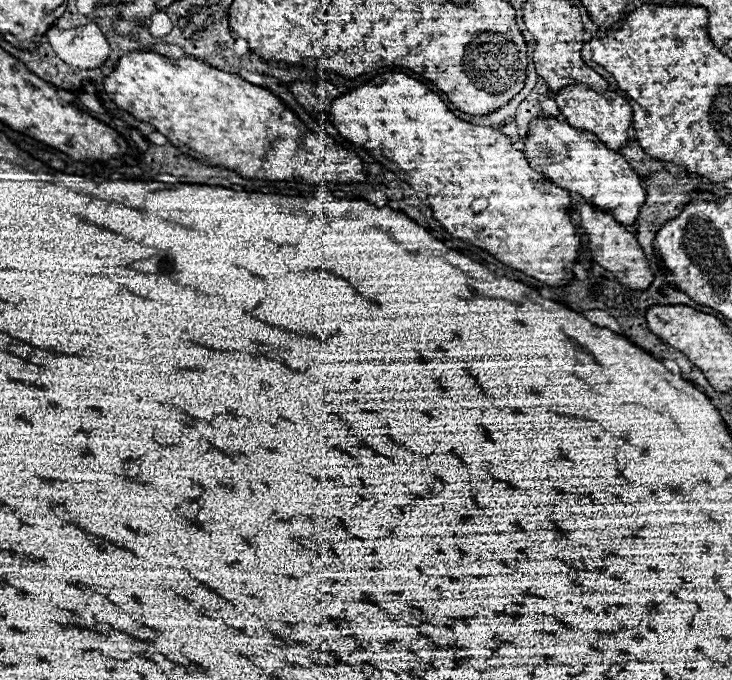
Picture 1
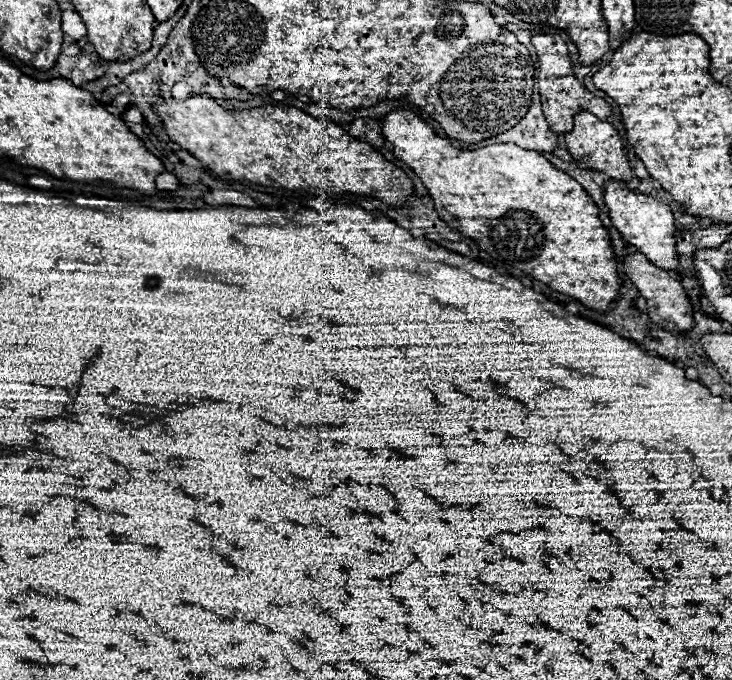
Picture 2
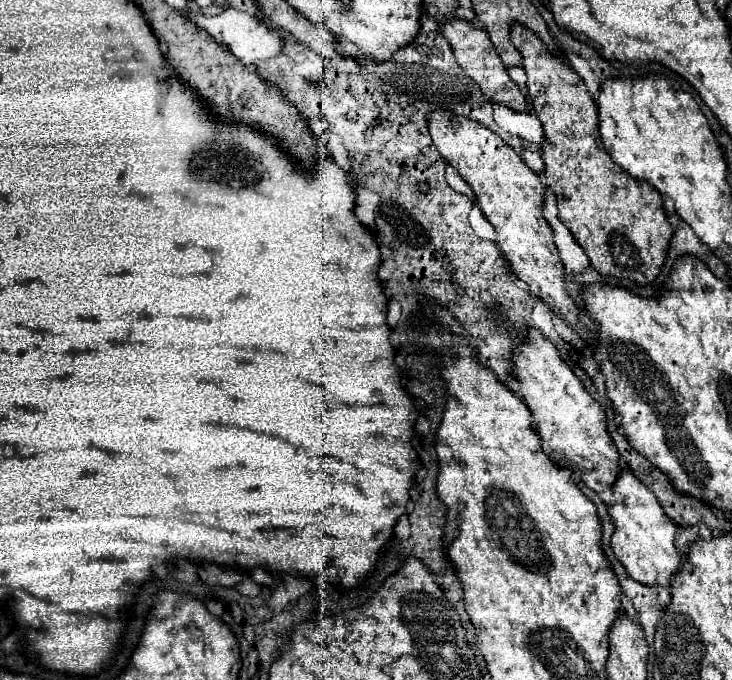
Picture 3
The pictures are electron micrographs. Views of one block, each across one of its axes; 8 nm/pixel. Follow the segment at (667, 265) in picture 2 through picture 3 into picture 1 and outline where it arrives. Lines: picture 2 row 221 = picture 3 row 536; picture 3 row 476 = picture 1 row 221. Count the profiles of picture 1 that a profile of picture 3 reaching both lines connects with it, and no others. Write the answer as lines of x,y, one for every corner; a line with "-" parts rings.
540,118
530,124
530,134
524,148
526,160
538,172
542,172
556,186
578,192
588,204
602,210
612,210
612,216
622,226
634,226
640,214
640,206
646,200
640,176
630,168
622,154
608,150
596,134
568,126
558,118

